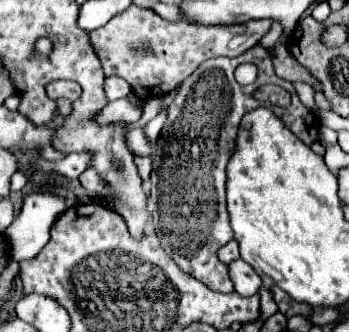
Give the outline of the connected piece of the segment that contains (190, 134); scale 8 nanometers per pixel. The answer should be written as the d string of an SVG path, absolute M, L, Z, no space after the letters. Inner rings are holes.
M255 45L249 51L245 51L243 55L229 59L229 57L215 57L215 59L207 59L205 63L201 63L191 77L187 77L177 95L173 97L173 103L167 109L167 123L155 143L155 157L153 157L153 173L151 173L151 195L149 195L149 209L153 215L153 227L155 233L161 241L161 247L165 249L165 253L179 265L181 271L185 271L187 275L199 279L203 285L207 285L211 291L225 291L225 293L233 293L233 283L229 277L229 267L225 263L219 261L217 251L219 247L223 247L225 243L229 243L234 238L232 228L229 227L229 215L227 215L227 207L225 207L225 167L227 161L233 153L235 147L235 137L237 137L237 127L241 117L247 111L253 111L257 107L261 107L263 103L257 101L253 97L253 91L261 85L261 83L275 83L279 87L285 87L291 93L291 105L289 107L273 107L273 113L277 117L281 117L287 127L291 127L291 131L303 139L307 145L311 145L313 141L319 139L319 129L317 129L317 117L299 101L299 97L295 95L295 89L289 81L281 79L275 69L273 69L273 57L271 53L263 47L263 45ZM241 63L255 63L259 67L259 77L253 85L239 85L233 77L233 71L237 65Z

